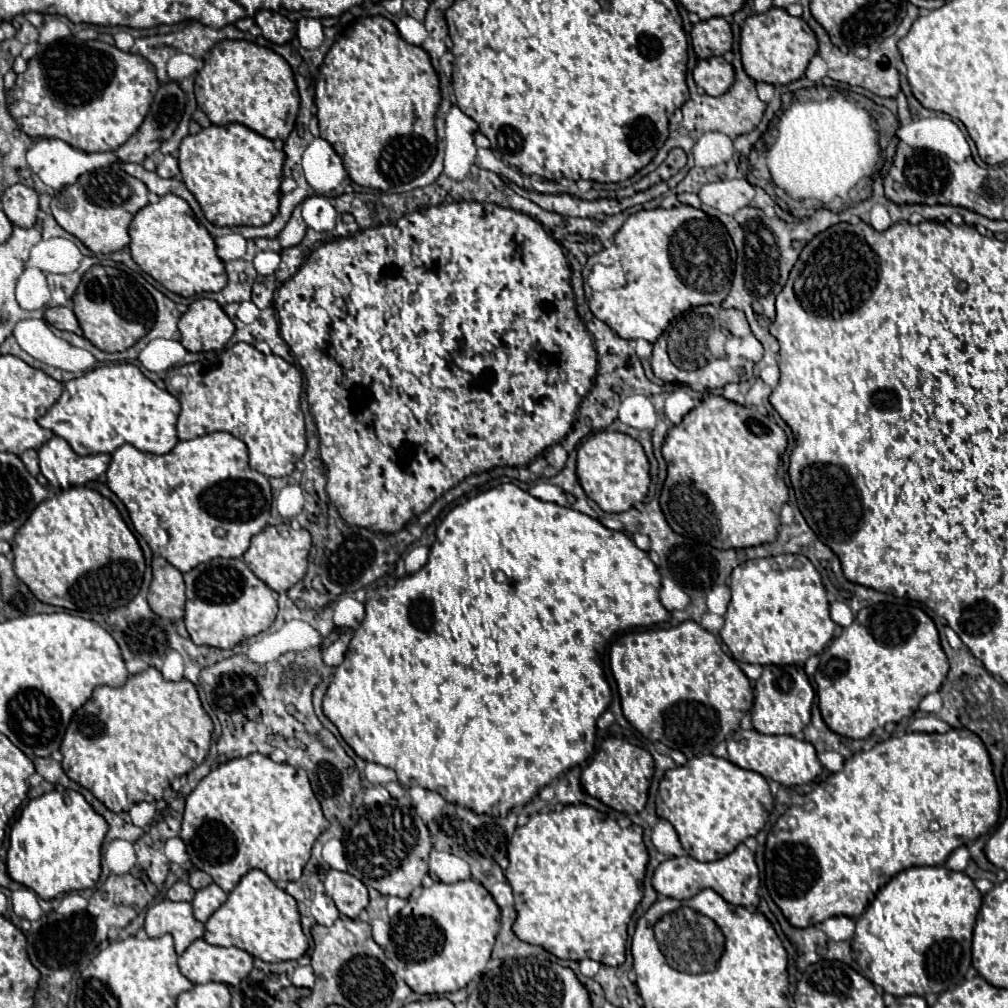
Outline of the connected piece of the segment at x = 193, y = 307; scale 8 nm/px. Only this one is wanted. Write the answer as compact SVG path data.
M200 298L190 304L188 312L178 320L180 342L188 352L222 350L234 334L232 320L224 314L218 302Z

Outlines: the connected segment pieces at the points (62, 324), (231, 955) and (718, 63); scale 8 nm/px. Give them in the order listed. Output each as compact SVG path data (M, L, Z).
M64 306L46 308L44 310L44 320L58 330L68 330L68 332L74 332L74 334L82 334L82 330L78 326L78 320L76 320L76 316L70 308L64 308Z
M196 940L178 958L178 968L192 984L222 982L238 986L252 970L252 962L254 958L240 948L210 946L204 940Z
M714 56L714 58L708 58L708 60L698 60L698 64L694 68L694 82L706 94L720 96L734 82L734 70L722 56Z

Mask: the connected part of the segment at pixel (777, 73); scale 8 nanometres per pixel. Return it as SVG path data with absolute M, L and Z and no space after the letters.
M770 8L768 12L748 16L740 30L742 66L746 74L756 82L780 86L798 80L804 76L804 70L816 50L818 42L810 26L802 18L794 18L782 8Z

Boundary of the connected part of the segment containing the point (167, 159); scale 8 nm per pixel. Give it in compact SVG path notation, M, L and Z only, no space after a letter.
M164 156L164 160L158 164L156 174L162 178L180 178L180 170L178 170L178 160L174 156Z

